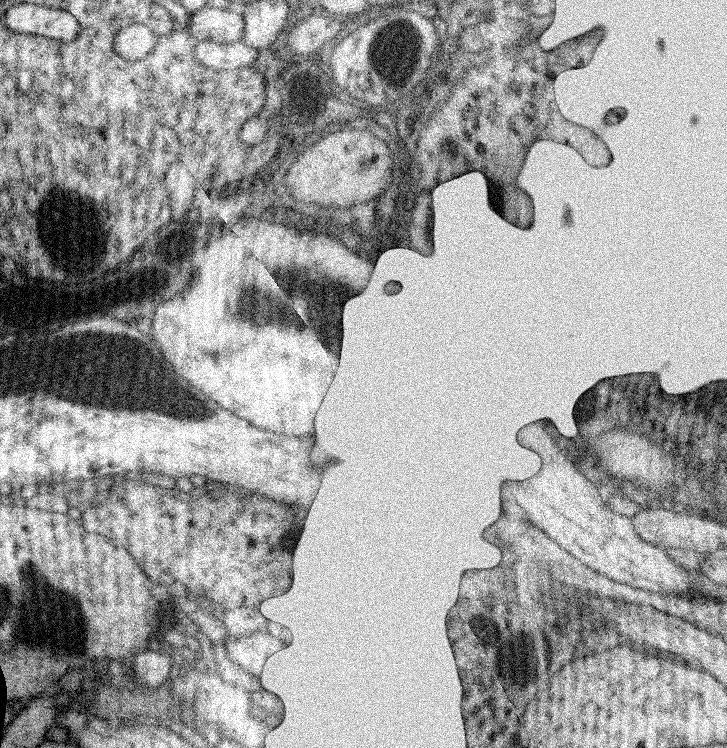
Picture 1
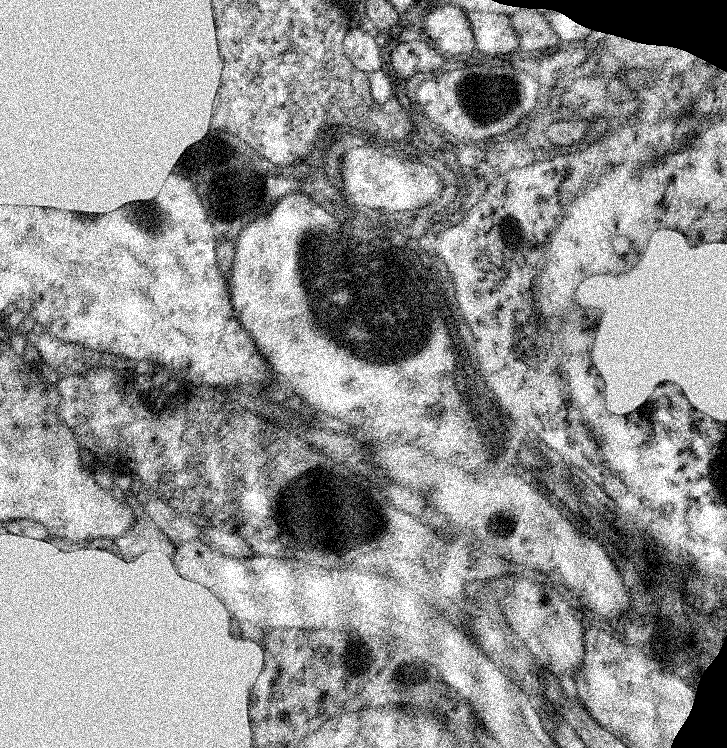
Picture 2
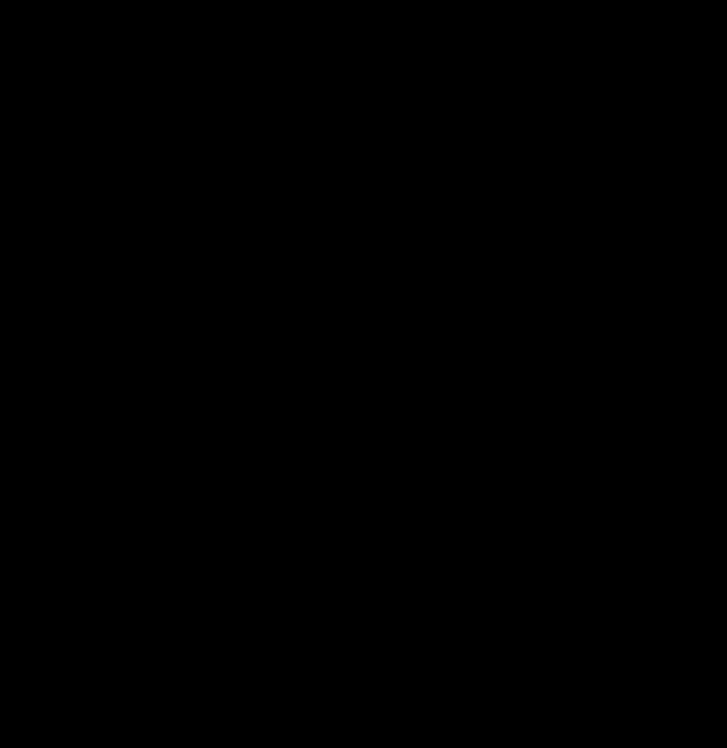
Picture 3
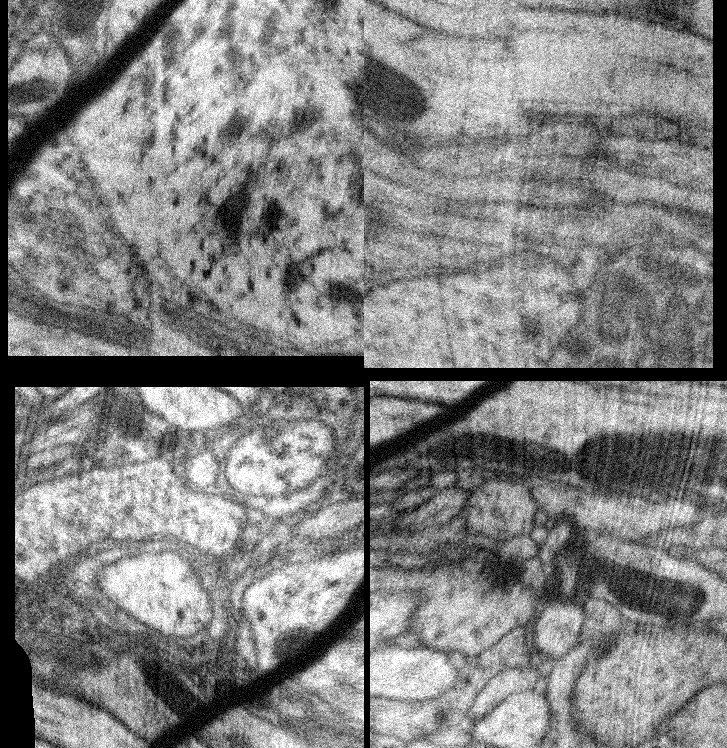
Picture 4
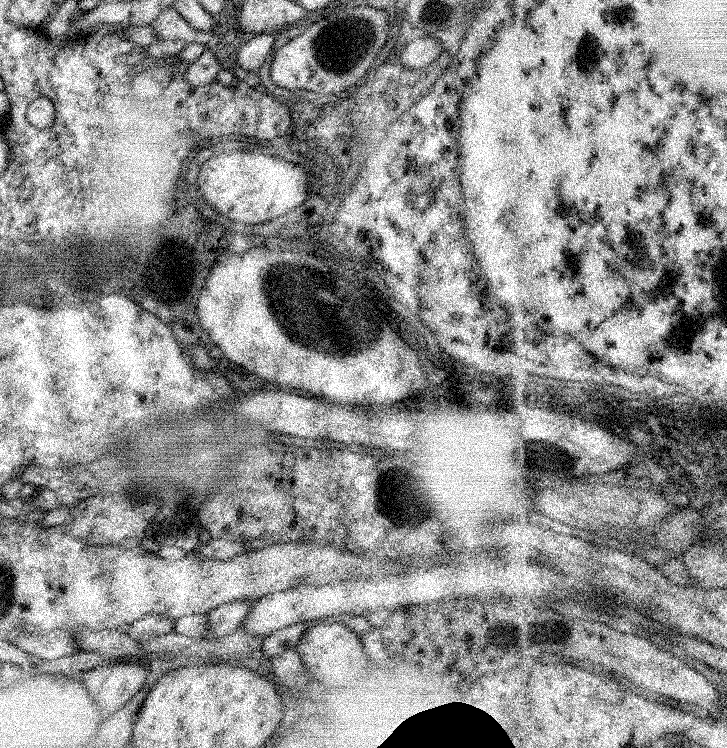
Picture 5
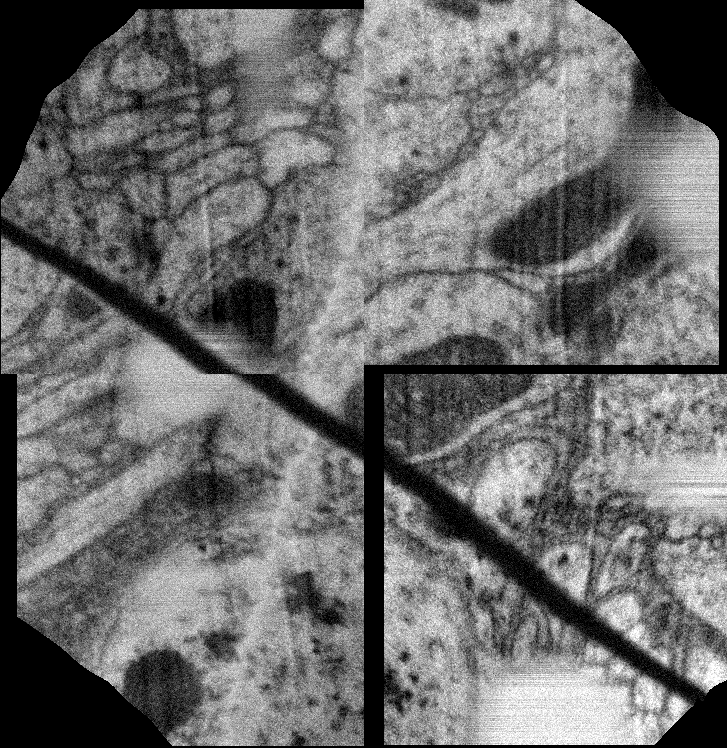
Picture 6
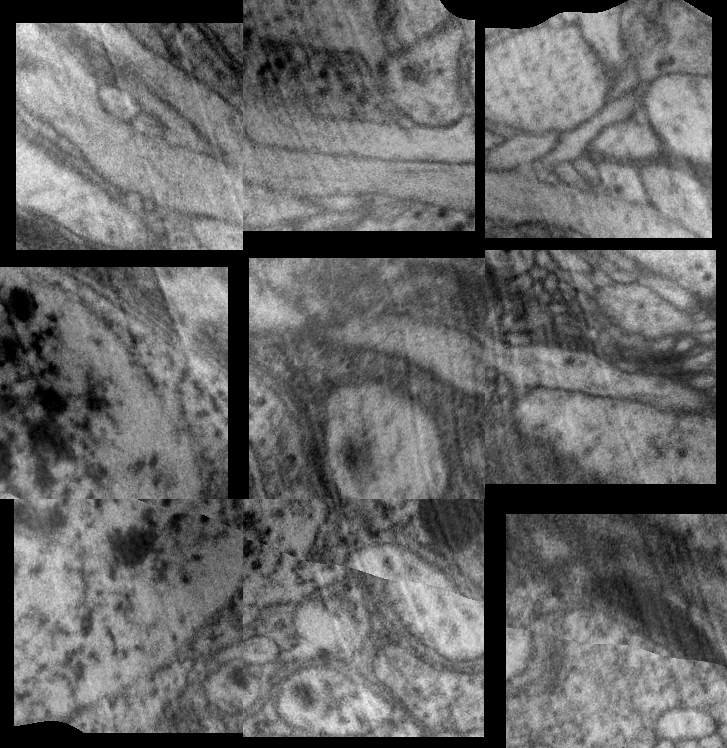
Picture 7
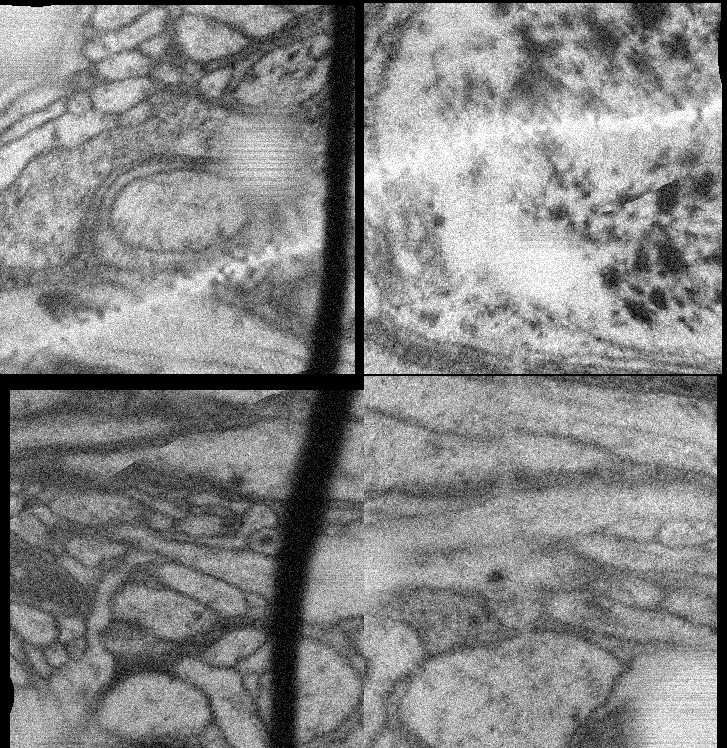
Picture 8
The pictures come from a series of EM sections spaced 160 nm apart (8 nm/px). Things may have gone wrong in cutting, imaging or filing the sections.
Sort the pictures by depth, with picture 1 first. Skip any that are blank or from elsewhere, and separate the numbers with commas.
1, 6, 2, 5, 7, 8, 4

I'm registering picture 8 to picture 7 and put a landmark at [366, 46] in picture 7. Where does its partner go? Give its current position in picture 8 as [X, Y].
[427, 681]

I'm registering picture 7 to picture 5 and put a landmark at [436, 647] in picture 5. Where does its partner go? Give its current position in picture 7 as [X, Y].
[340, 78]

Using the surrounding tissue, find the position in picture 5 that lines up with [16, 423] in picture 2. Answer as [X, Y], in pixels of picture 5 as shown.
[72, 558]

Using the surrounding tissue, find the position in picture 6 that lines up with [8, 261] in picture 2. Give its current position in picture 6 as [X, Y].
[599, 70]

